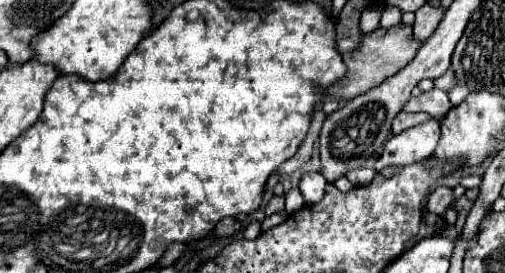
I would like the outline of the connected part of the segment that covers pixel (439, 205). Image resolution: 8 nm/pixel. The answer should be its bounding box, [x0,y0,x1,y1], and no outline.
[427,187,453,215]

